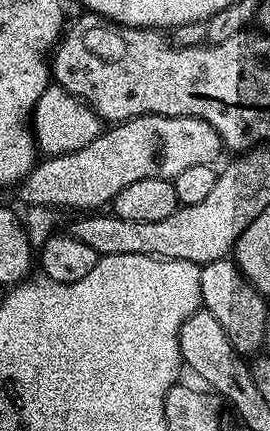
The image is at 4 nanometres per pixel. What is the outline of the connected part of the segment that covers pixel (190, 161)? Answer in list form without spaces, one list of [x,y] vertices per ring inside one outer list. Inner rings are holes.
[[[149,113],[143,117],[133,117],[131,121],[123,121],[115,124],[113,127],[107,128],[99,137],[92,139],[92,143],[88,143],[88,147],[80,147],[80,151],[75,153],[58,153],[47,156],[46,161],[39,160],[26,178],[24,178],[17,186],[16,192],[20,200],[26,204],[26,207],[59,207],[63,205],[66,209],[82,209],[78,211],[98,211],[103,207],[109,206],[113,202],[114,196],[120,191],[124,191],[124,187],[128,187],[128,183],[136,183],[136,179],[144,179],[151,177],[152,179],[164,179],[165,181],[173,181],[176,175],[180,175],[180,171],[185,171],[187,167],[200,167],[201,165],[214,165],[217,157],[224,153],[224,146],[220,135],[216,135],[216,127],[212,127],[212,123],[204,123],[204,119],[196,119],[188,115],[156,115]]]

